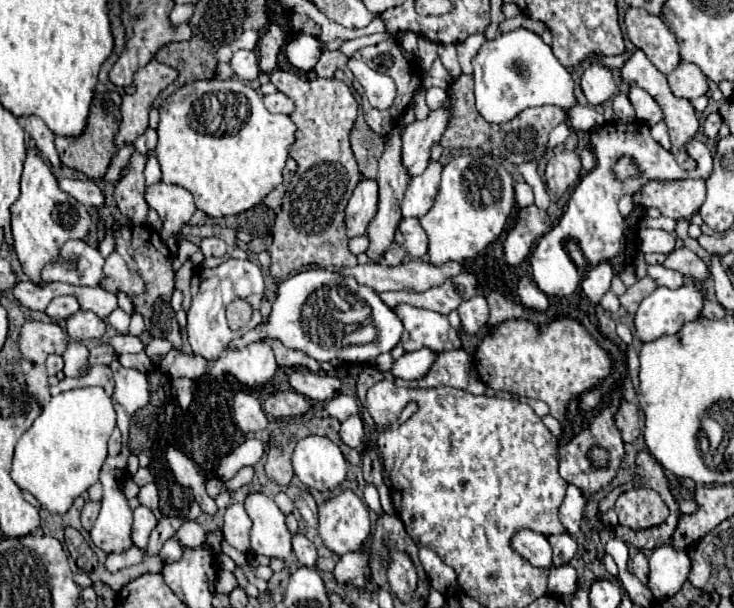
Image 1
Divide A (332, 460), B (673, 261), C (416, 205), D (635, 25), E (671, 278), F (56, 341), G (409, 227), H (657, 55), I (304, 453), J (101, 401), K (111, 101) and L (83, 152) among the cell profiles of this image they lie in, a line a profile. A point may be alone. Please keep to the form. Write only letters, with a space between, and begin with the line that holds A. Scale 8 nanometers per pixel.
A I
B
C
D H
E
F
G
J
K L

